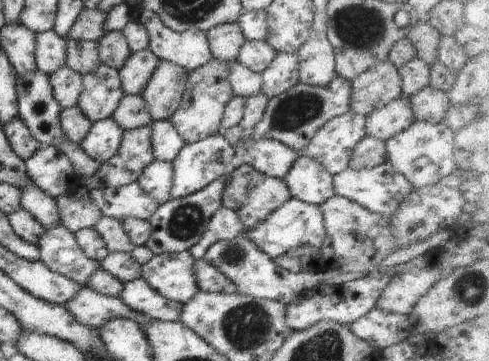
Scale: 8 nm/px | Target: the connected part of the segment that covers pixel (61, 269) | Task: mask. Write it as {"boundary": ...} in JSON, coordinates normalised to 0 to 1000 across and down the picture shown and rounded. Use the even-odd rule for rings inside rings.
{"boundary":[[[127,620],[98,629],[78,662],[84,726],[106,751],[121,756],[176,792],[176,778],[192,751],[204,745],[204,729],[168,701],[151,648]]]}

